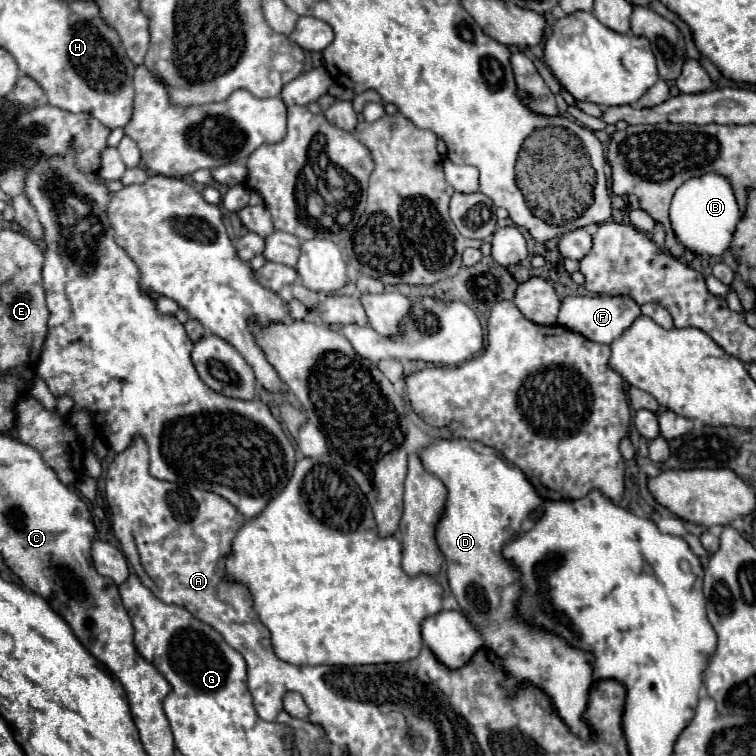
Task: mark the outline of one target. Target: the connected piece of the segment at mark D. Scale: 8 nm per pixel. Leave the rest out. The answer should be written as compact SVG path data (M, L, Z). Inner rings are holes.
M440 438L420 450L420 460L430 474L444 482L448 490L444 512L436 524L436 542L448 564L450 590L456 596L460 610L468 612L468 618L484 634L486 646L502 658L502 664L508 672L508 690L514 690L522 682L530 682L542 688L550 696L552 704L556 704L560 718L574 732L574 736L578 736L580 740L592 740L594 734L590 734L590 726L584 722L586 700L592 686L592 656L570 648L554 634L548 634L540 628L528 628L524 622L514 620L514 608L520 596L520 574L500 554L502 544L507 543L512 534L520 532L522 520L526 520L528 514L542 504L542 498L536 494L520 468L506 462L492 446L480 442L472 442L466 438Z

